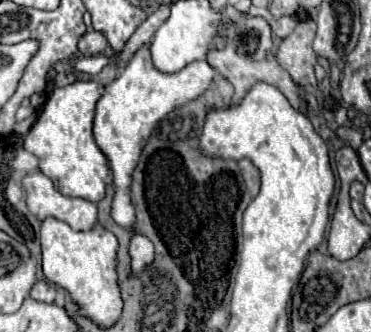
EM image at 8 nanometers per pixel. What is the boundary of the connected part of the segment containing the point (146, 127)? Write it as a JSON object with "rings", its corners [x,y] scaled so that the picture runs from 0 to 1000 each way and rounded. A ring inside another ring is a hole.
{"rings":[[[383,142],[350,190],[323,214],[323,226],[286,262],[280,286],[270,292],[259,316],[259,352],[253,352],[253,419],[270,455],[286,467],[291,497],[302,509],[302,557],[307,557],[307,593],[302,593],[302,623],[296,648],[302,660],[356,696],[350,714],[350,834],[377,834],[399,804],[415,792],[415,738],[399,714],[367,702],[367,636],[350,605],[350,545],[356,545],[356,515],[377,479],[377,455],[399,431],[415,383],[474,322],[501,316],[518,298],[534,298],[571,250],[577,208],[566,202],[561,184],[528,184],[496,202],[480,220],[431,220],[415,208],[404,154],[399,142]]]}

